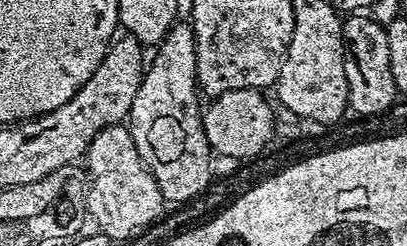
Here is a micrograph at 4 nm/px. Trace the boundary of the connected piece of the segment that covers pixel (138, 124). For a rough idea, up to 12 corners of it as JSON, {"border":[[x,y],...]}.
{"border":[[195,33],[156,48],[127,128],[166,202],[213,181]]}

